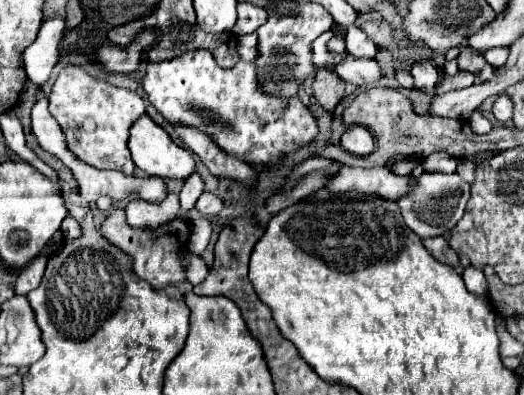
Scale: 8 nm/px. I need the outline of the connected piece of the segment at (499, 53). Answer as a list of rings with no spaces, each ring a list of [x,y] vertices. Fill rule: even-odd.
[[[494,48],[494,50],[488,50],[484,54],[486,62],[492,66],[492,68],[502,68],[506,58],[508,58],[508,48]]]

